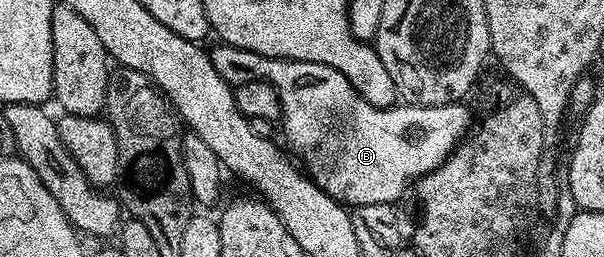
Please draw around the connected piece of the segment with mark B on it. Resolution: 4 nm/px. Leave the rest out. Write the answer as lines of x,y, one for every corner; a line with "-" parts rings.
217,45
215,49
208,50
209,58
229,85
236,87
243,83
266,80
273,86
280,99
280,130
282,127
288,145
301,155
308,176
336,201
352,208
378,203
398,204
408,188
410,190
415,182
443,164
470,128
471,113
465,103
398,103
391,108
379,109
367,103
347,77
329,64
311,63
309,60
283,60
236,48
234,45

